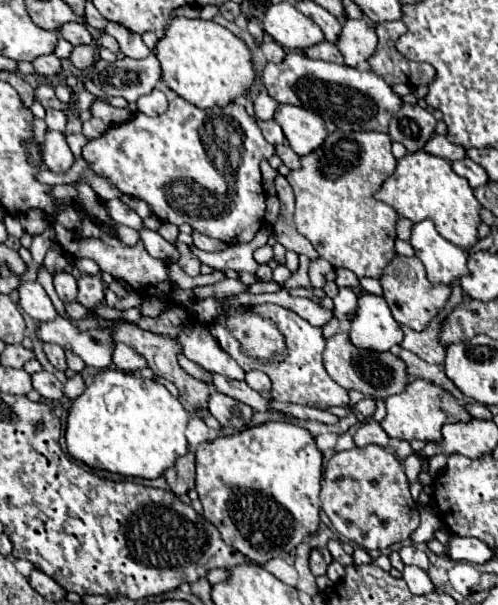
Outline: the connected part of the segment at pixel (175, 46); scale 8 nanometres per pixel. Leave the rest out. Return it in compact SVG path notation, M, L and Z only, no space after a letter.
M176 16L164 36L156 42L154 54L162 64L162 82L198 108L222 108L244 94L254 82L254 66L248 46L230 30L210 20Z

